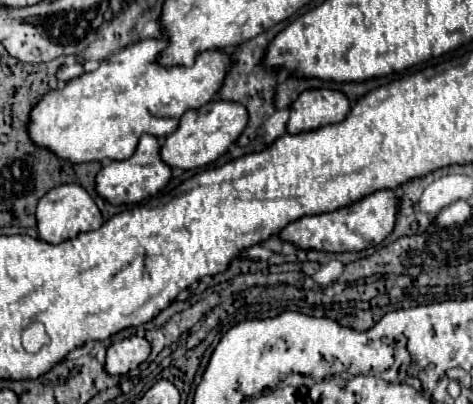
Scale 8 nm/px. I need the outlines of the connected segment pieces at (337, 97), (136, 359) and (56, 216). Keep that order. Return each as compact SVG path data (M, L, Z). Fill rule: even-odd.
M309 89L303 91L291 105L291 117L287 123L289 133L313 131L323 125L341 123L351 109L351 101L345 93L335 89Z
M127 337L123 341L115 341L107 349L107 361L105 371L109 375L125 375L133 369L137 369L147 357L149 357L149 343L143 337Z
M61 185L59 189L51 189L51 193L43 195L37 205L37 229L39 237L47 243L61 243L77 237L79 233L99 229L103 225L103 217L89 197L89 193L81 185Z

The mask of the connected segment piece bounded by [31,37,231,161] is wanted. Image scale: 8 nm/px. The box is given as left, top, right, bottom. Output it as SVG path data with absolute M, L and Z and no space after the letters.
M165 37L143 39L113 53L95 71L69 81L63 89L47 93L31 109L31 139L69 161L105 161L129 159L143 133L155 137L173 133L187 109L215 99L227 69L231 69L231 57L223 51L205 51L193 67L163 67L157 59L167 45Z

